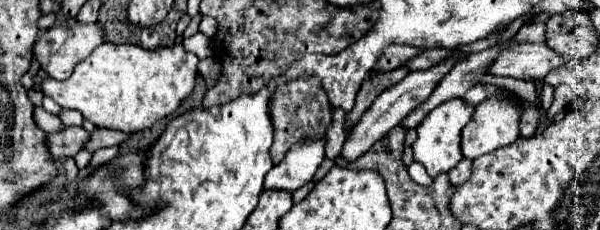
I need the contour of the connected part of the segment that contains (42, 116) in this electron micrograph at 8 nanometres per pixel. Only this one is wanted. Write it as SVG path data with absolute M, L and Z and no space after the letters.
M37 107L37 109L35 109L35 123L37 123L45 133L57 133L57 131L63 131L63 127L65 127L57 115L47 113L43 107Z

